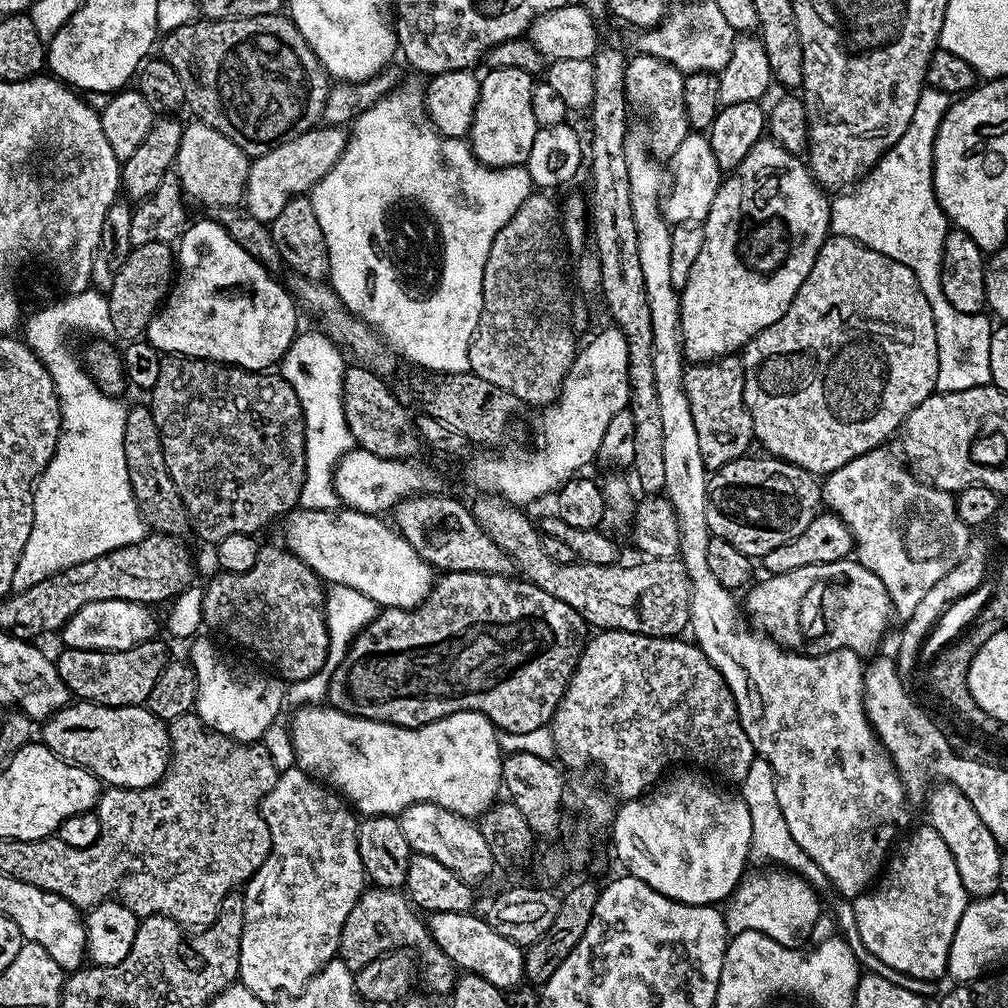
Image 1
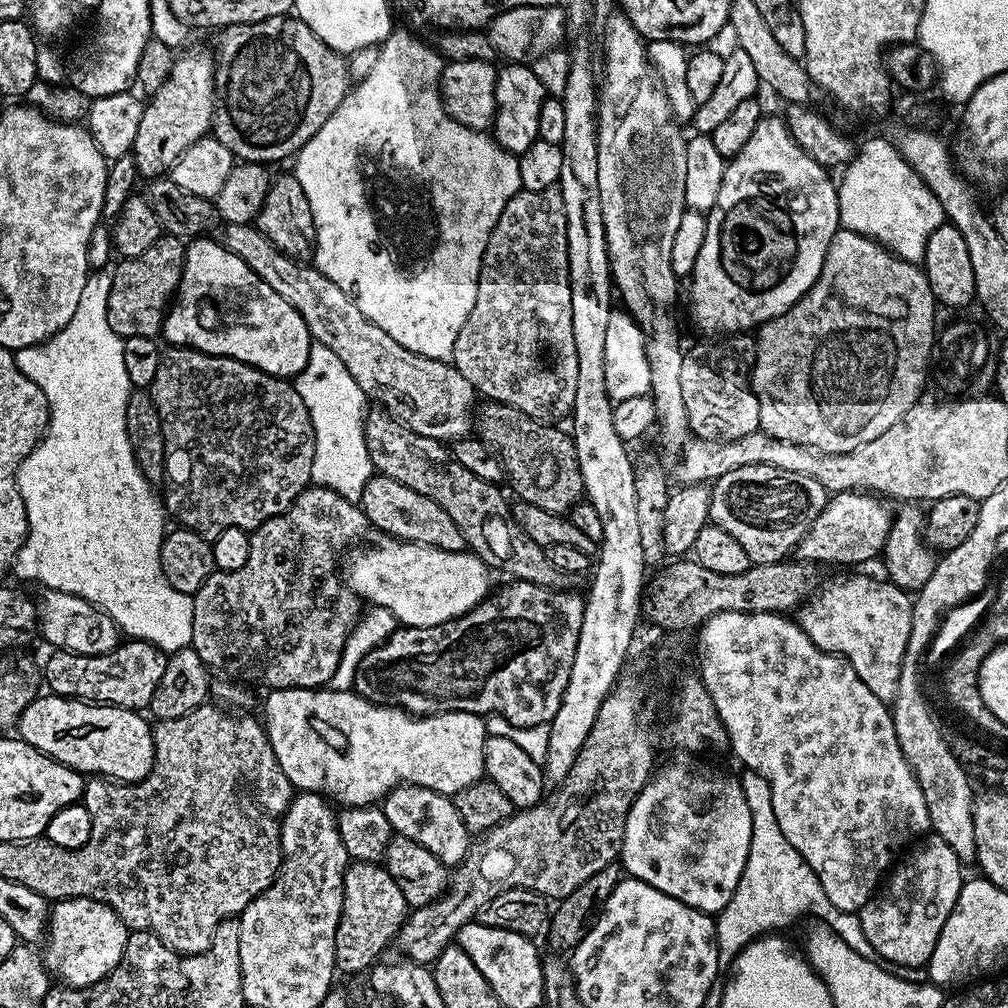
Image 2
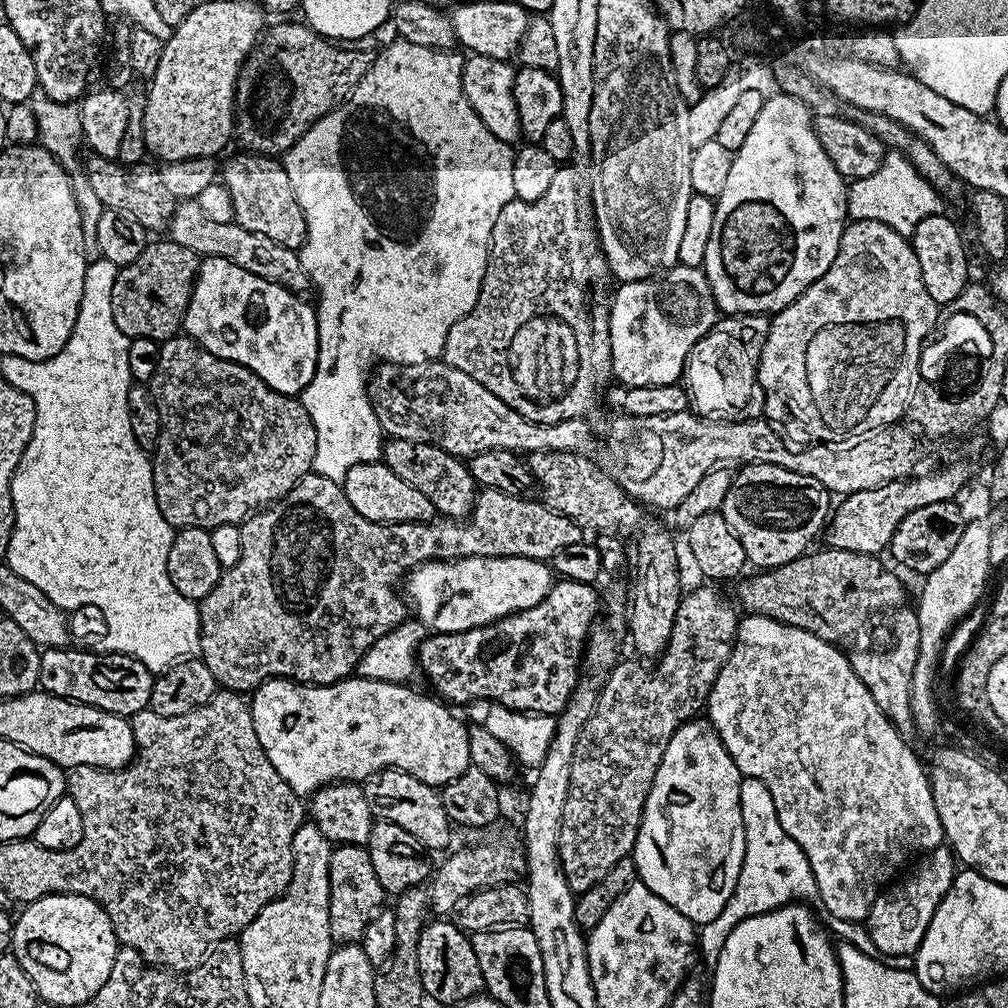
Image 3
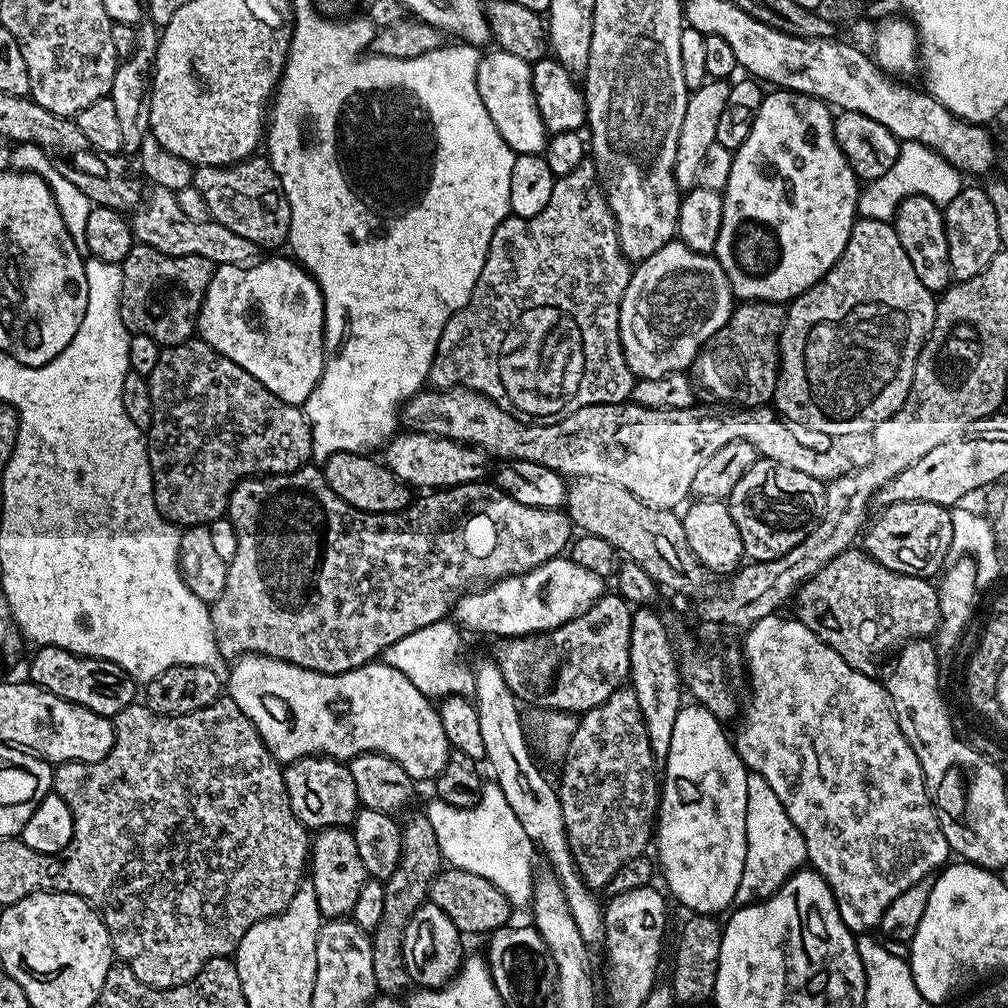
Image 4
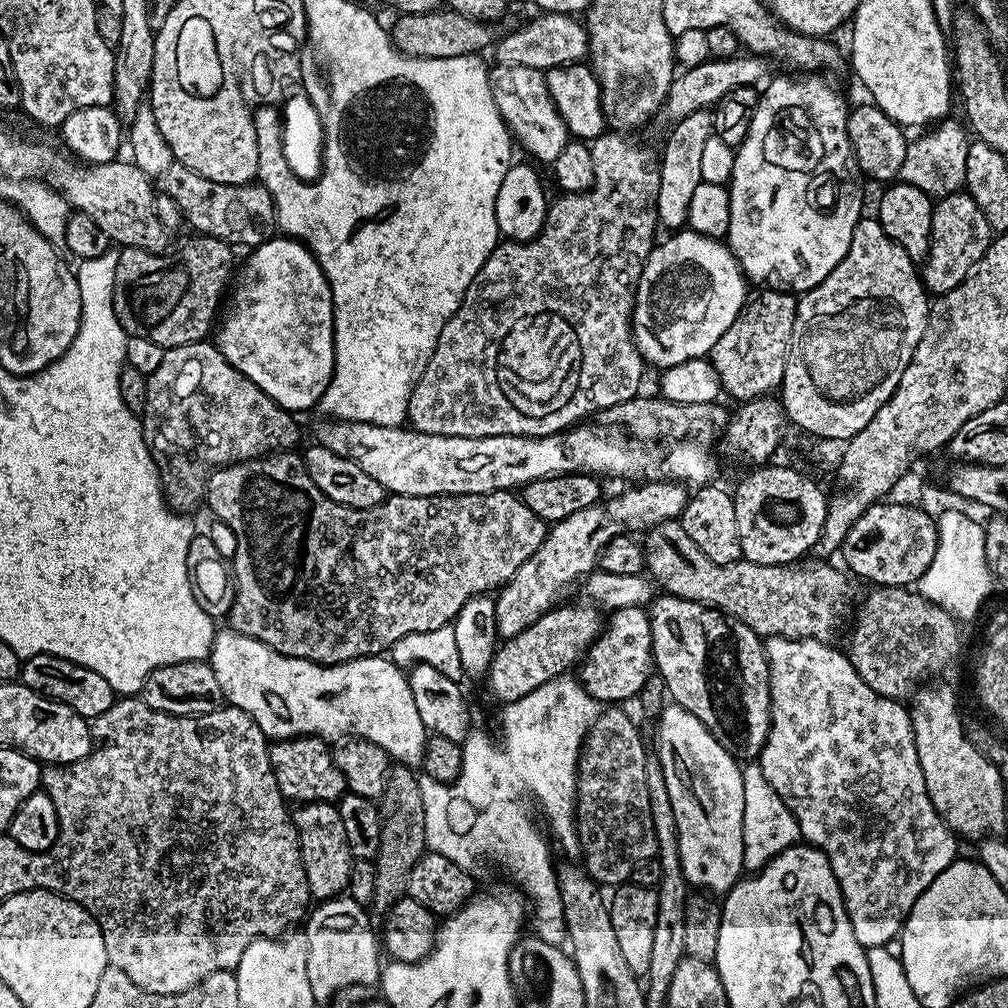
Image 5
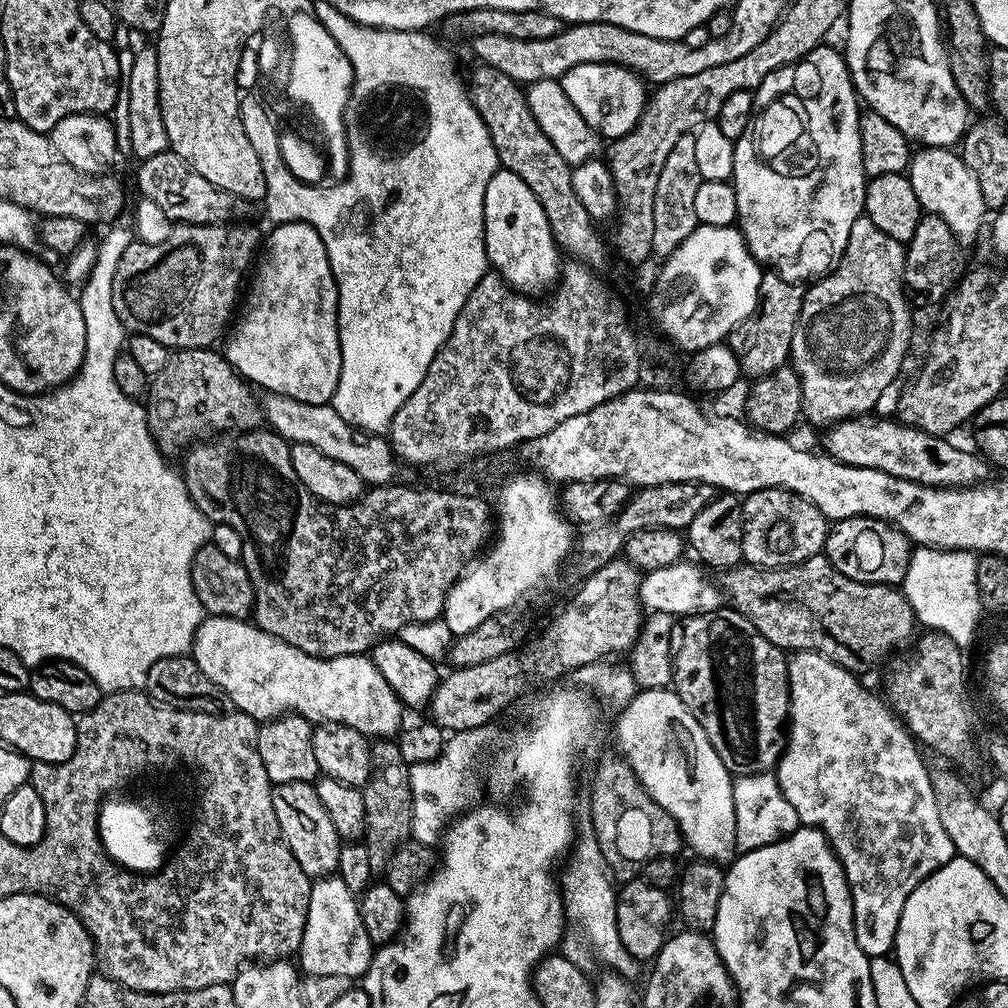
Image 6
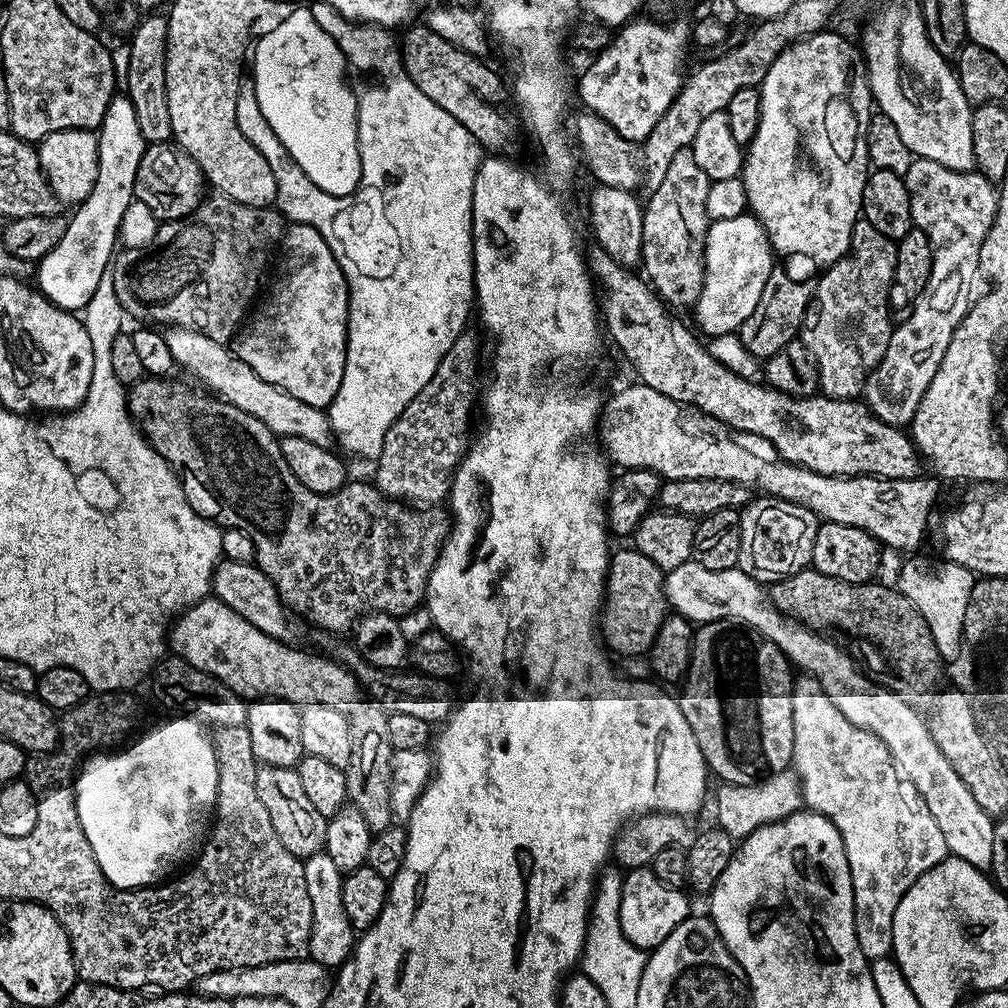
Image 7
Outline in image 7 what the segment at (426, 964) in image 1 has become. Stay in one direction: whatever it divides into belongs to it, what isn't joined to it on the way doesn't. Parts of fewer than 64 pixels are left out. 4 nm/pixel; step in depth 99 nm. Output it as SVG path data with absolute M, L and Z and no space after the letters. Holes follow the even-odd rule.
M269 764L257 767L258 798L262 798L262 806L270 810L270 823L282 838L282 846L290 850L290 854L307 858L323 849L326 842L326 830L329 817L318 814L318 809L310 802L302 786L302 778L298 778L296 768L275 768Z

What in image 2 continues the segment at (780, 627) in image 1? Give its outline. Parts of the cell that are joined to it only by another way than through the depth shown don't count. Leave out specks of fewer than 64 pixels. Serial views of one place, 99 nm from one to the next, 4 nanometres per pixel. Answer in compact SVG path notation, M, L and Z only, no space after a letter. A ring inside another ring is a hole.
M844 576L841 580L832 580L828 585L817 587L816 591L800 605L798 609L798 623L800 628L810 638L810 642L814 642L814 646L818 646L821 652L834 652L838 656L850 662L850 666L854 666L854 670L858 674L858 678L862 682L866 682L866 686L870 686L879 700L891 702L896 698L898 690L898 674L902 670L902 658L906 654L906 642L910 642L910 618L912 617L913 597L909 595L905 589L898 587L897 584L889 582L887 579L875 580L872 576Z

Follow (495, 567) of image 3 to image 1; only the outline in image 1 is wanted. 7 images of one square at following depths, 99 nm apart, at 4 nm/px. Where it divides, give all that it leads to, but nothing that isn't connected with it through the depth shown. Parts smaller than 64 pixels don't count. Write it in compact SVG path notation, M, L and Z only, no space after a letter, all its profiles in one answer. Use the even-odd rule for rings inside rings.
M341 506L331 512L300 508L288 513L284 524L284 540L289 552L293 552L315 576L329 585L341 584L358 590L385 608L417 608L432 591L434 569L406 542L406 538L396 531L391 523L383 524L379 515L359 512L347 506Z

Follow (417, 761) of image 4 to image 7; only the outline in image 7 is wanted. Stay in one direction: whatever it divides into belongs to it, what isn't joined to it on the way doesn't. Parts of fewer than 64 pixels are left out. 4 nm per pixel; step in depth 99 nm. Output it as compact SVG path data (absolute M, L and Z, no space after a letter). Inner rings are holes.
M205 598L192 608L180 613L178 619L170 628L170 644L174 647L175 655L183 660L190 661L198 670L210 674L221 680L230 690L237 692L245 698L275 698L278 700L291 700L297 706L309 704L330 704L345 706L358 693L356 677L335 659L323 660L320 656L311 656L308 652L299 652L296 646L270 638L262 634L246 618L234 614L230 606L226 606L215 598Z

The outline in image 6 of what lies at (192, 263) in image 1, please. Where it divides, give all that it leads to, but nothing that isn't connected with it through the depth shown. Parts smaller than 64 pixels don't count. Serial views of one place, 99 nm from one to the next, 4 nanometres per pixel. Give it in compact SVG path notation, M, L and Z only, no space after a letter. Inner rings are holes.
M290 222L275 225L271 230L273 232L269 236L267 233L263 241L262 255L254 268L256 277L252 280L252 289L249 290L248 297L247 292L243 297L240 321L238 316L235 321L236 329L234 324L227 333L226 359L249 385L257 389L264 388L265 393L276 392L286 398L298 398L298 402L326 404L331 401L338 386L342 366L340 331L336 321L338 290L326 254L326 246L318 230L314 230L314 226L309 224Z

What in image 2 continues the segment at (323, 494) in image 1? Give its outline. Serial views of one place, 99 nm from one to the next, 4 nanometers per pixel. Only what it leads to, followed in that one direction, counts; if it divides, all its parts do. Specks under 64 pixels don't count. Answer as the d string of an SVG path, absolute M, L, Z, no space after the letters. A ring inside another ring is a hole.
M313 343L304 369L294 377L294 383L302 402L306 402L316 435L312 484L329 488L334 490L334 494L342 494L342 498L358 502L366 482L374 474L364 441L364 393L357 389L354 378L350 378L350 370L342 366L338 354L318 343ZM327 388L336 388L336 400L323 400L328 394Z

